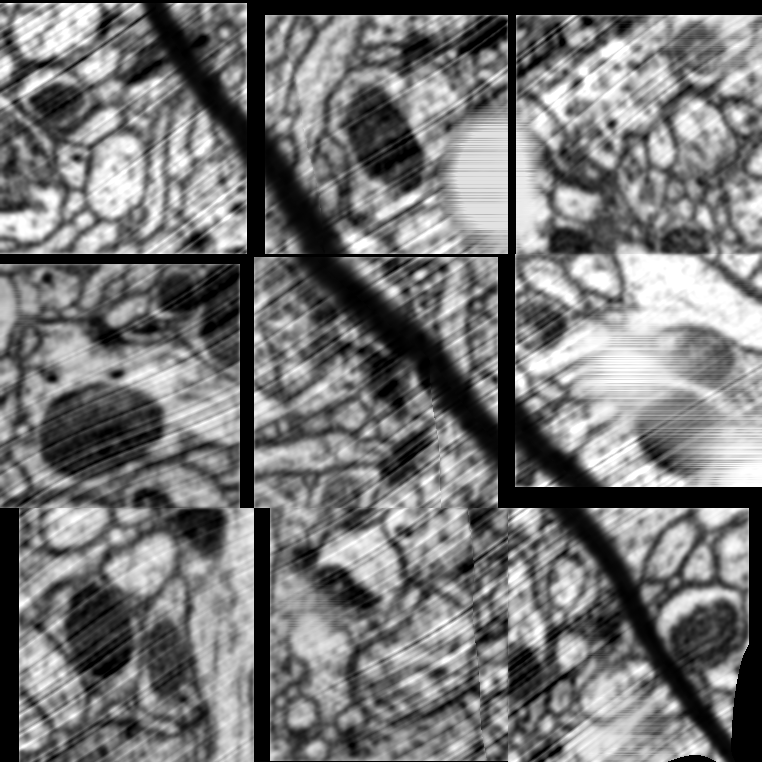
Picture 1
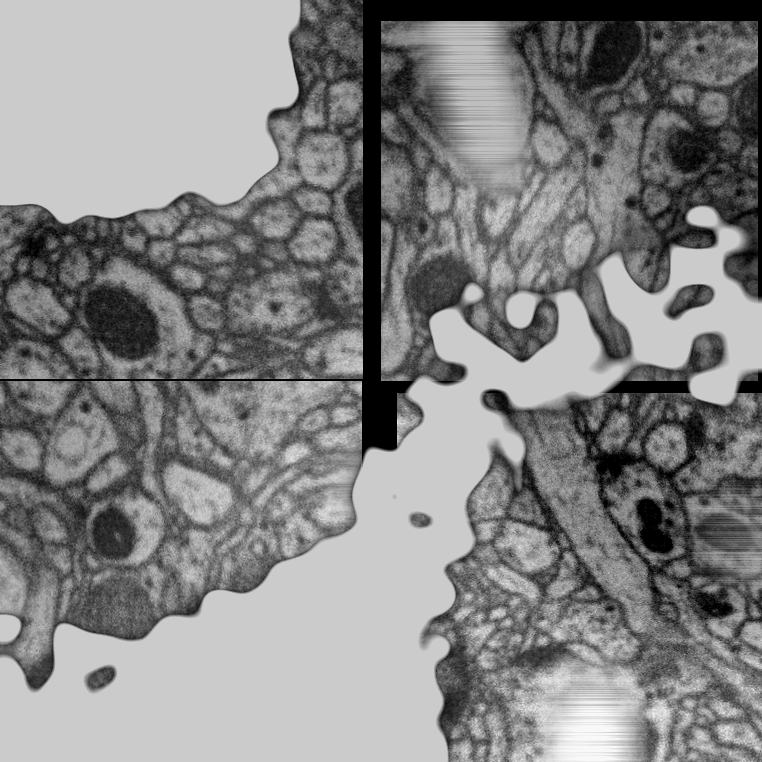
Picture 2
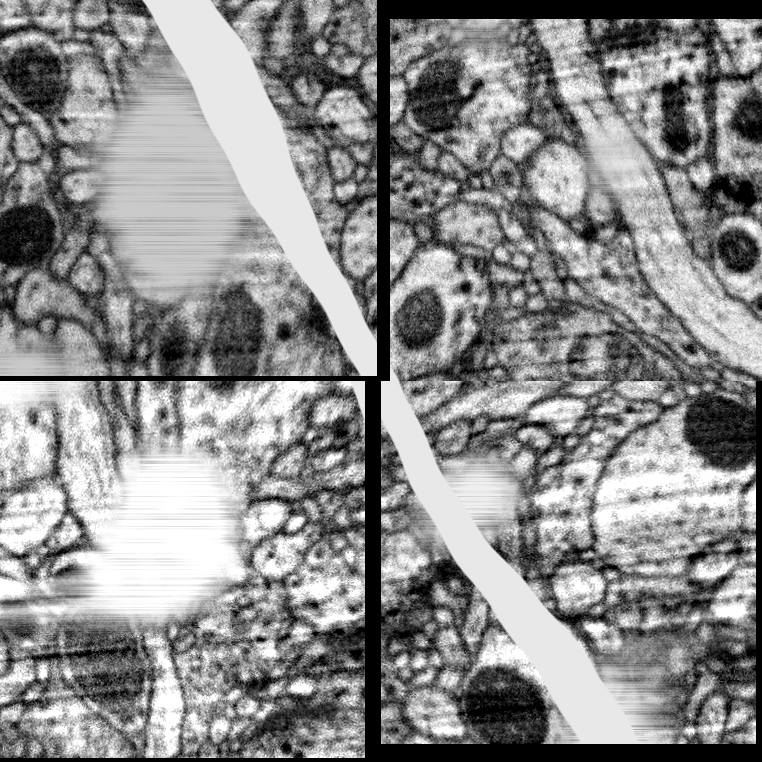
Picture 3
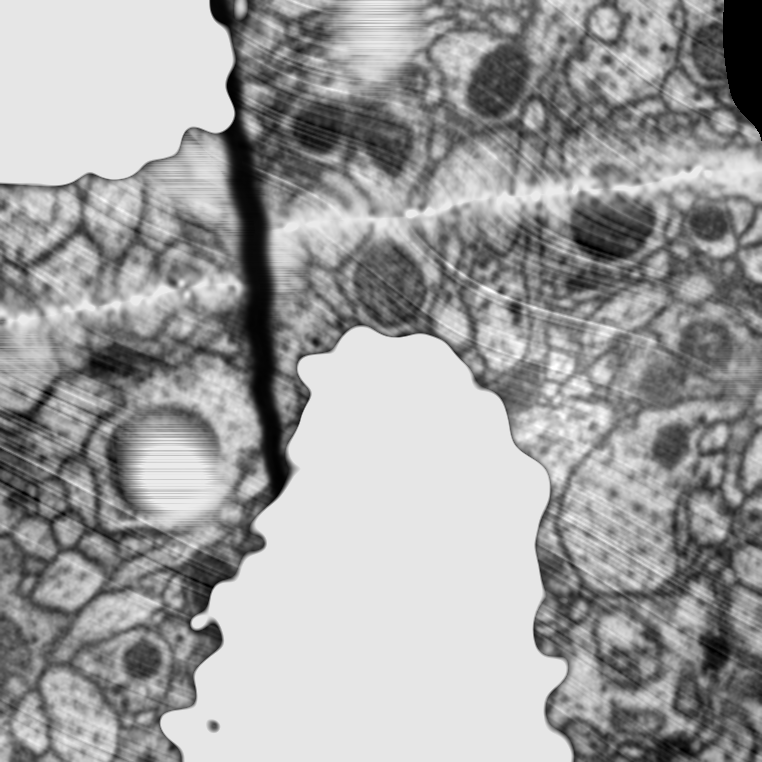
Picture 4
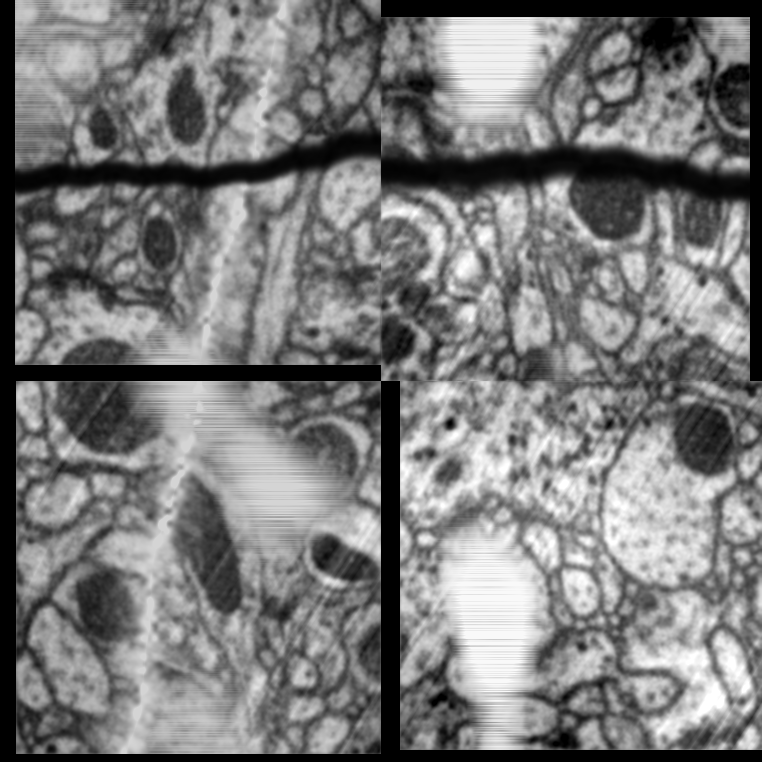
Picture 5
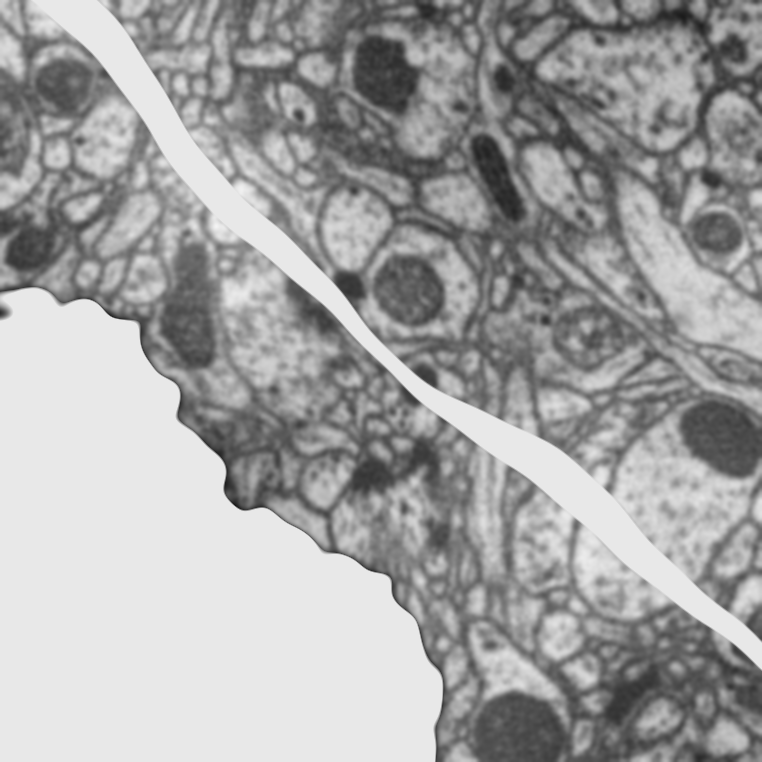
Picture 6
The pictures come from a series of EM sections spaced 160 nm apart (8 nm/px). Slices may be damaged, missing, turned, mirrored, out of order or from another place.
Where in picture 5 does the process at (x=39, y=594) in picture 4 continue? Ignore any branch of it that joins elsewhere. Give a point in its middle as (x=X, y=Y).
(x=53, y=505)

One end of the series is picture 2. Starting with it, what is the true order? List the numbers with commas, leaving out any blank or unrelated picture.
2, 3, 6, 1, 5, 4

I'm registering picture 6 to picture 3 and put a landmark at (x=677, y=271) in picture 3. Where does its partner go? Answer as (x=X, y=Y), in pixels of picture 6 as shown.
(x=652, y=249)

